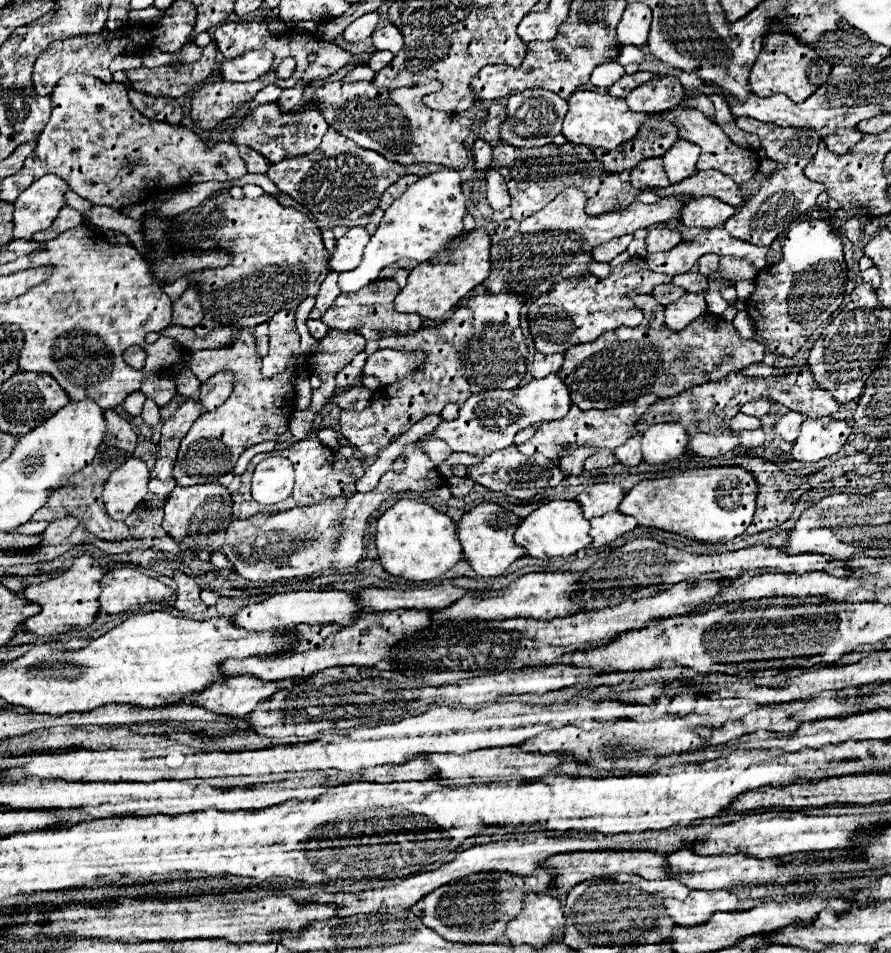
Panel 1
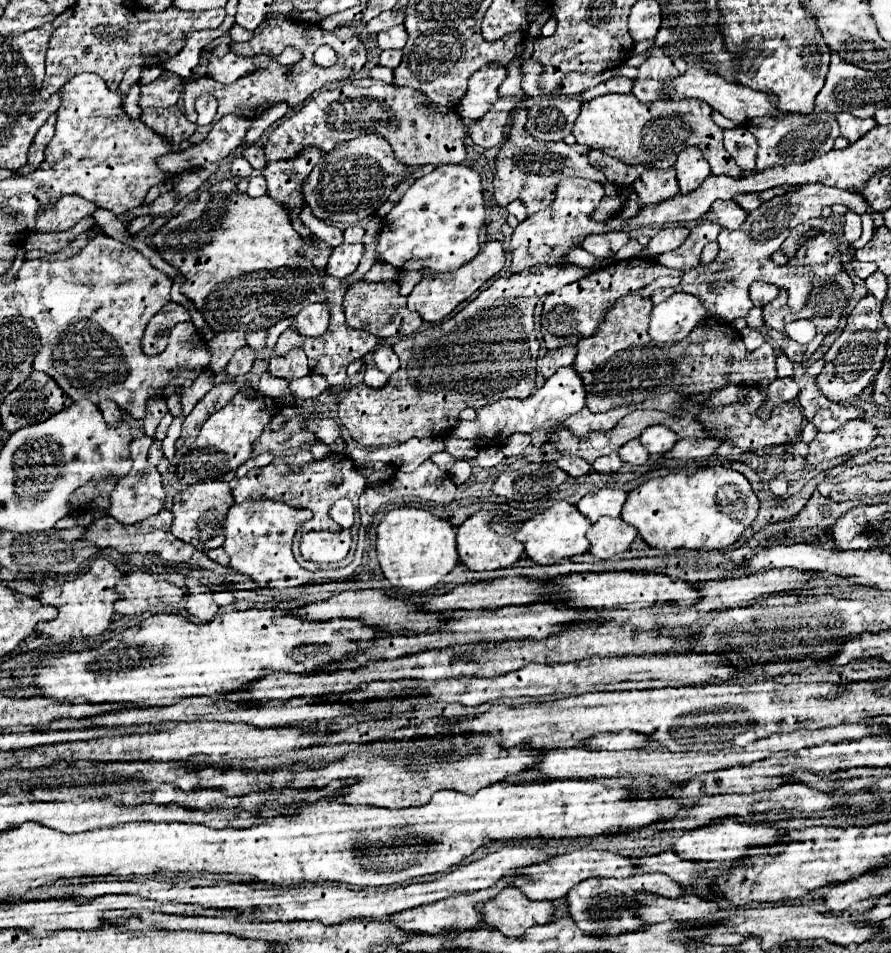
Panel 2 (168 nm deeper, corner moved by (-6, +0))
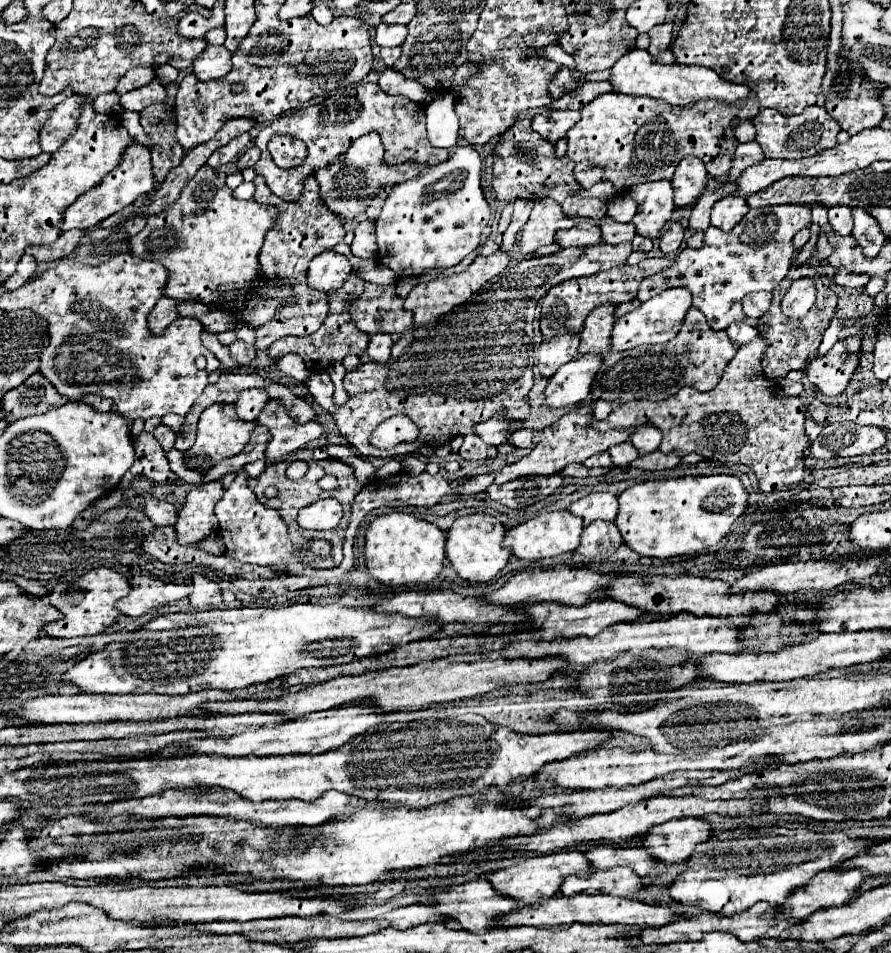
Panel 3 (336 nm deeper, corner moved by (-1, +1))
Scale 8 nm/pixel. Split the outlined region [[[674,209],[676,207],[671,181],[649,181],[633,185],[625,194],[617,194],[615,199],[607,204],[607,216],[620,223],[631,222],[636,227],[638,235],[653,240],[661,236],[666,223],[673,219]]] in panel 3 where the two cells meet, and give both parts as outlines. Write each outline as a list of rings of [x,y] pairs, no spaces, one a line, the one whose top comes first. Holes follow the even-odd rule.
[[[649,181],[633,185],[626,191],[636,203],[638,212],[631,219],[638,235],[656,239],[663,233],[664,227],[673,219],[674,190],[671,181]]]
[[[617,194],[607,204],[607,216],[620,223],[629,223],[638,212],[638,203],[628,194]]]

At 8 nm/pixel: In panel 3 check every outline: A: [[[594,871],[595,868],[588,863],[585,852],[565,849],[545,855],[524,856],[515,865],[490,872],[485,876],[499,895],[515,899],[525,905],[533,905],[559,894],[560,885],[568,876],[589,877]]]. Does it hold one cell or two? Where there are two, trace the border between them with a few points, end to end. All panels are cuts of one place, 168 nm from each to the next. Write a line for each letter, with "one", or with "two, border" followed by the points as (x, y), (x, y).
A: one

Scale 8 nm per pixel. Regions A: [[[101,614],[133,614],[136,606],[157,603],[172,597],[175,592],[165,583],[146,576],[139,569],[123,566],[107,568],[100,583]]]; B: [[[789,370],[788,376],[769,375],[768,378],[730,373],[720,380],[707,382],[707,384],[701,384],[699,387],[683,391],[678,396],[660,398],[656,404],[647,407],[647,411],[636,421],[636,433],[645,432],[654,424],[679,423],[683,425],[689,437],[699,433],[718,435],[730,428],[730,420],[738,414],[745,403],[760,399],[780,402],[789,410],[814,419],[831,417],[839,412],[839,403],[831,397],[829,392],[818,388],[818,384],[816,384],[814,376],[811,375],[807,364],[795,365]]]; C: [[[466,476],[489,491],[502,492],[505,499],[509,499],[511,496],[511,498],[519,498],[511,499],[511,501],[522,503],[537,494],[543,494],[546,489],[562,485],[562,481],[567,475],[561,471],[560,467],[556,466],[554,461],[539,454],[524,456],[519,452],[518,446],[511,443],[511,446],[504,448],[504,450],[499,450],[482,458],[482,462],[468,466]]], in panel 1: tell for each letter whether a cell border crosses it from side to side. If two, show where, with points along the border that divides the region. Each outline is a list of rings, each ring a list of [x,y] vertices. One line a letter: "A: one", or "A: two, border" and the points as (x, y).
A: one
B: one
C: one

